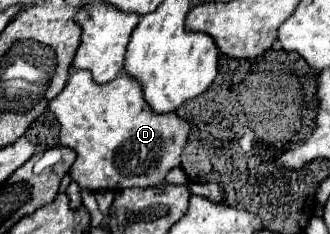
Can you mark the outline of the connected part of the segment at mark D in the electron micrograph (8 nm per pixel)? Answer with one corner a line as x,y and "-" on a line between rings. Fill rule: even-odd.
73,72
63,92
49,102
49,110
59,120
59,144
75,150
77,154
69,176
79,184
79,188
85,188
89,192
119,192
133,186
157,186
165,180
165,174
171,168
181,164
181,152
189,134
189,122
177,118
177,114
155,114
145,102
139,82
125,72
121,72
109,84
93,84
89,72

